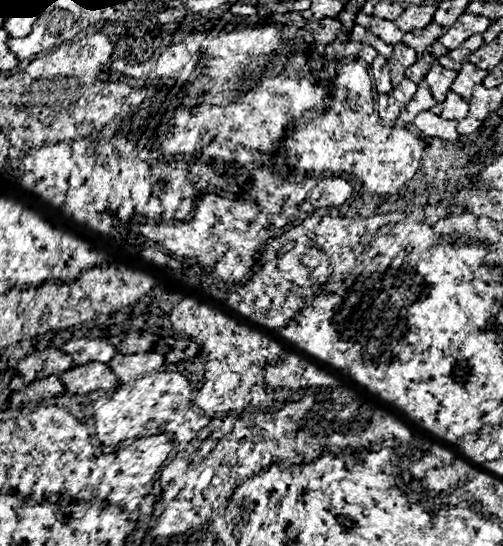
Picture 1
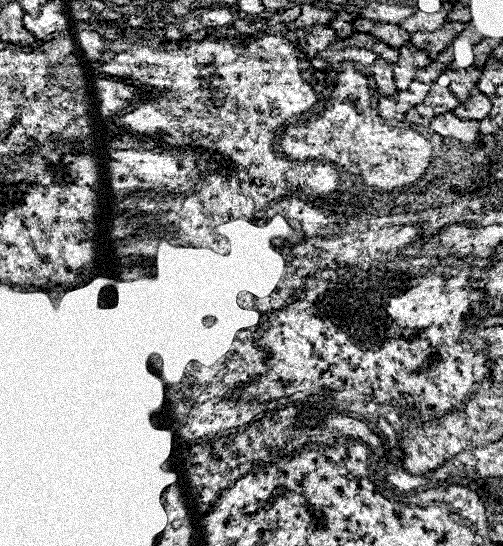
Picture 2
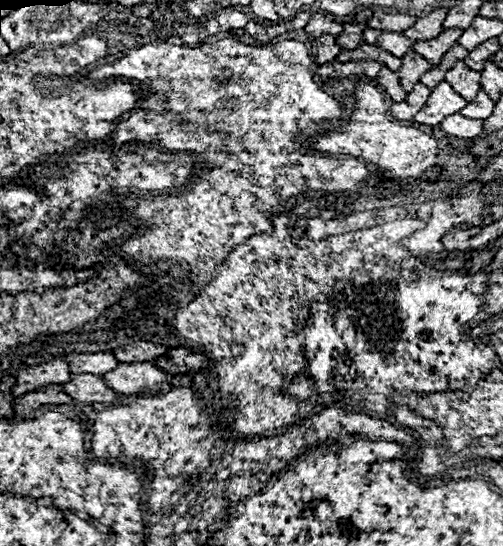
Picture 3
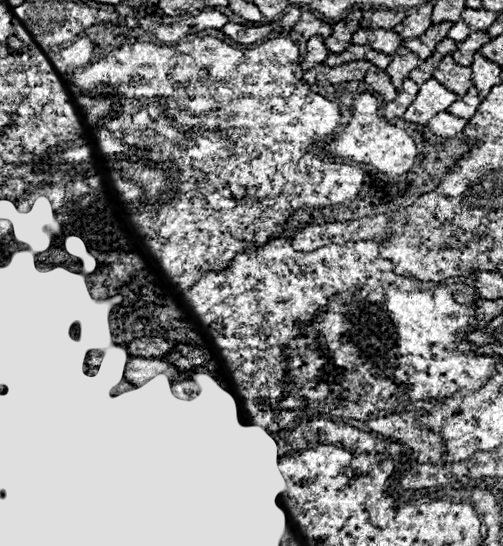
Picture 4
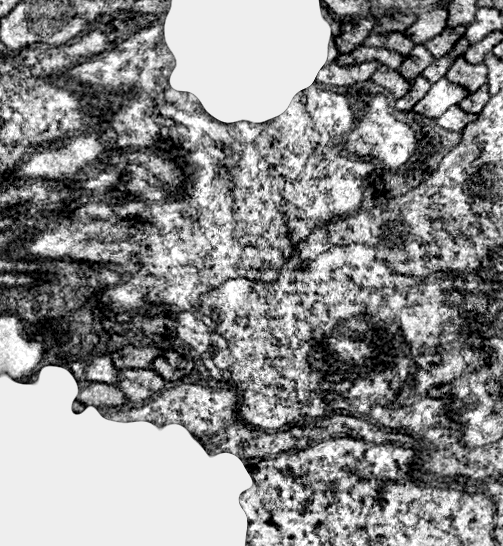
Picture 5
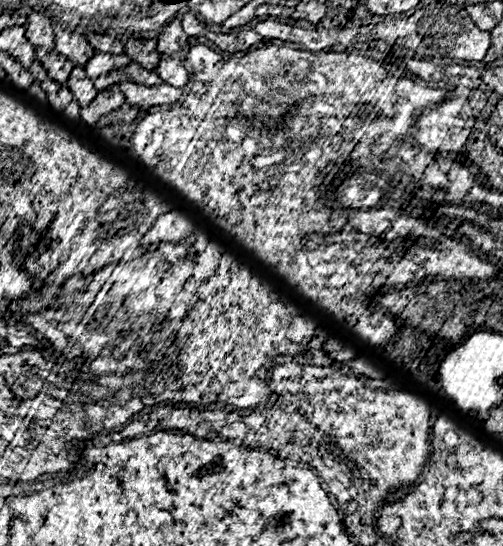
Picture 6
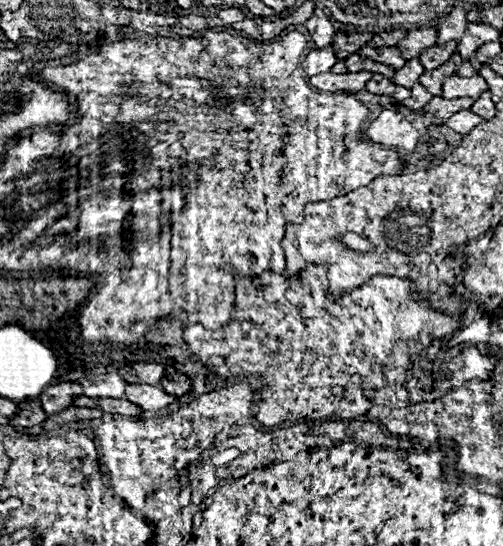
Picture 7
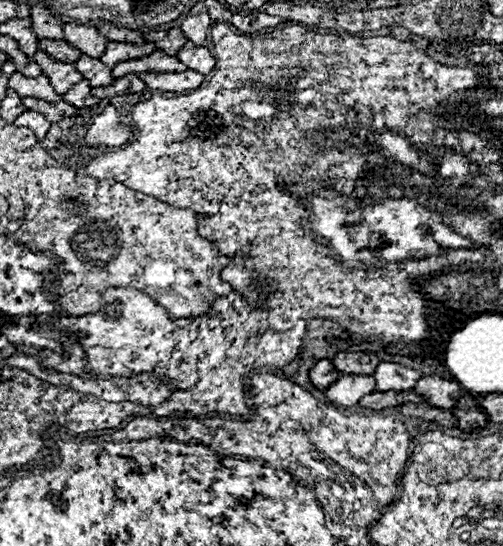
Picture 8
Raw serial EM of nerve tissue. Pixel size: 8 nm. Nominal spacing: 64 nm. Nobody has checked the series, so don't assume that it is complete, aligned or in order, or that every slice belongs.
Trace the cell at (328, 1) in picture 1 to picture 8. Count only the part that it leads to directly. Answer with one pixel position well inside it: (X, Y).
(196, 23)

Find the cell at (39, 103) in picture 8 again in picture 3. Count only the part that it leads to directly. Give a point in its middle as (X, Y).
(446, 102)

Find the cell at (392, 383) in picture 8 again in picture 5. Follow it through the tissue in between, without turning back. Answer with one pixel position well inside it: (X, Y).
(99, 369)

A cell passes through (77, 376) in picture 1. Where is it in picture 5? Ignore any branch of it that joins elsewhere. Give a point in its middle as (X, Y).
(95, 396)

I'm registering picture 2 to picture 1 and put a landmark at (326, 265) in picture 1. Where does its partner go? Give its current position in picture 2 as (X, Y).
(304, 248)

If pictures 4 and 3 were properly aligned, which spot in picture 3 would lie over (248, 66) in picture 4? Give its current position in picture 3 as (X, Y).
(264, 64)

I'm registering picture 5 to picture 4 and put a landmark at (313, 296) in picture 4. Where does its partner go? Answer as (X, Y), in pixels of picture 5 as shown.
(322, 299)

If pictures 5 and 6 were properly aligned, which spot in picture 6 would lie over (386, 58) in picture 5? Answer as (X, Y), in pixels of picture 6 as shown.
(109, 76)

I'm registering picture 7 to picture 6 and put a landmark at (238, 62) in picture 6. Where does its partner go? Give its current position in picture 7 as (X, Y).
(260, 49)

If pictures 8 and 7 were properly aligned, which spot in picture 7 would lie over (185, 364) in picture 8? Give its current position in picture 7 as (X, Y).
(334, 358)

